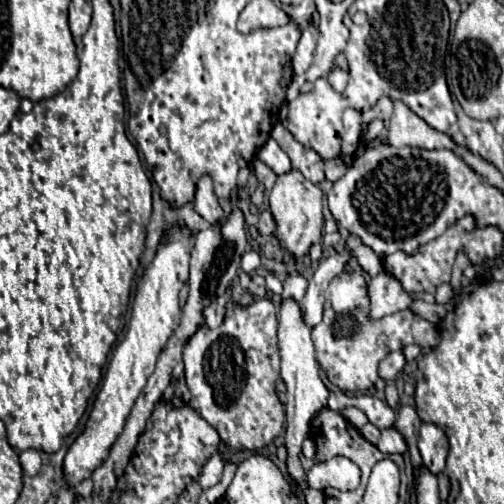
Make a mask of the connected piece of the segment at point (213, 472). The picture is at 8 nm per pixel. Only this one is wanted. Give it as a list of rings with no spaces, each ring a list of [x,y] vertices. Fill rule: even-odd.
[[[214,453],[208,463],[202,467],[202,473],[200,473],[200,487],[202,489],[210,489],[214,487],[220,477],[222,477],[222,469],[224,469],[224,457],[220,453]]]

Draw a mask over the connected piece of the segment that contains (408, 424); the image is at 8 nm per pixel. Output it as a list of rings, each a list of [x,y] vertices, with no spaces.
[[[400,407],[400,413],[396,417],[394,427],[404,435],[406,443],[408,443],[408,449],[410,449],[410,459],[412,459],[412,467],[416,471],[416,467],[420,467],[422,463],[422,457],[420,457],[420,451],[416,447],[416,441],[418,441],[418,429],[420,429],[422,421],[416,413],[414,407]]]

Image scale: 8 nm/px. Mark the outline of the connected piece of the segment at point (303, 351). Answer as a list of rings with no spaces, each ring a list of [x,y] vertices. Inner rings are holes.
[[[292,299],[282,301],[280,313],[278,317],[277,341],[280,359],[280,375],[288,387],[286,391],[286,447],[288,447],[288,473],[290,477],[296,479],[306,479],[306,473],[302,469],[302,463],[298,461],[300,455],[300,447],[302,441],[308,437],[308,427],[312,421],[312,415],[316,415],[316,411],[320,411],[322,407],[326,407],[326,399],[328,399],[328,389],[320,379],[320,367],[316,361],[316,353],[314,353],[314,345],[310,339],[310,329],[306,327],[302,315],[300,315],[300,305]]]

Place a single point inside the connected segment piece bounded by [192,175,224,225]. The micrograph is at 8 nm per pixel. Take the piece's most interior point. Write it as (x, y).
(205, 202)

